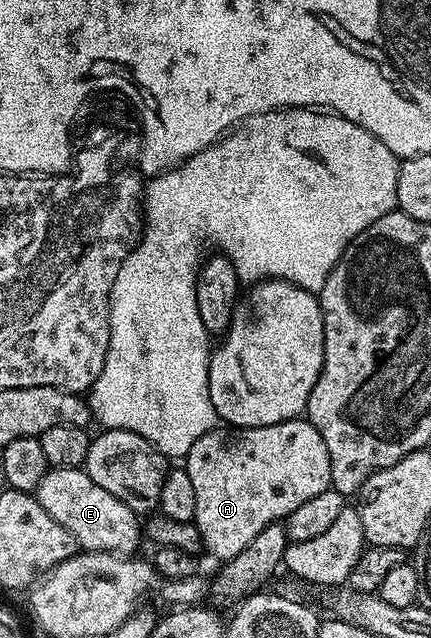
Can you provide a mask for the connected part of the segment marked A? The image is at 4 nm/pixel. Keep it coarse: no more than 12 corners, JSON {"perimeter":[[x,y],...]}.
{"perimeter":[[306,419],[188,451],[204,550],[230,561],[331,488]]}

